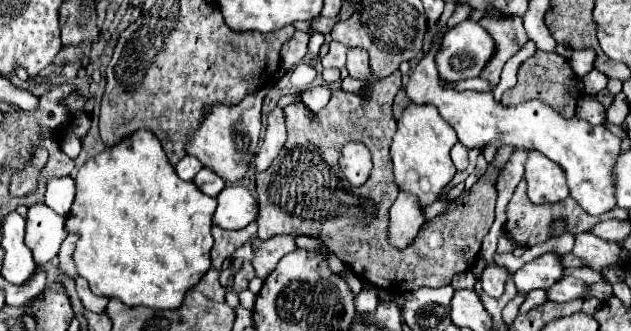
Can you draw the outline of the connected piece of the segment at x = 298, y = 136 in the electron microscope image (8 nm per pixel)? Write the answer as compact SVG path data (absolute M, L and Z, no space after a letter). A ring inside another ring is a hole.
M401 71L391 73L389 77L377 79L371 83L367 93L345 93L345 91L333 91L331 101L327 107L323 107L319 113L309 113L307 105L293 103L287 105L285 111L285 123L287 123L287 141L279 155L273 159L271 167L263 173L257 173L257 201L259 201L259 237L265 241L273 235L311 235L325 241L327 249L331 249L359 279L373 283L379 289L393 291L393 293L409 293L417 291L421 287L443 287L451 285L453 275L467 271L479 257L481 241L489 233L491 223L495 219L495 203L497 203L497 179L509 161L509 157L515 153L515 149L501 147L491 161L485 175L469 189L465 189L457 199L447 201L447 211L425 221L415 237L415 241L409 245L409 253L401 253L397 247L393 247L387 239L387 225L389 225L389 209L393 201L399 195L399 189L393 181L393 165L391 165L391 139L395 135L395 119L391 113L393 99L397 91L401 89ZM359 141L365 143L365 147L371 151L373 157L373 171L365 185L353 187L343 179L339 169L339 157L343 143ZM361 235L361 249L351 249L351 241Z

